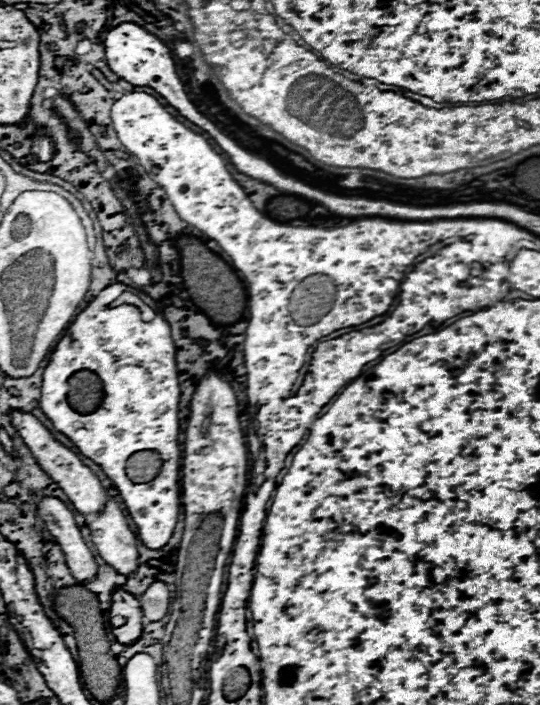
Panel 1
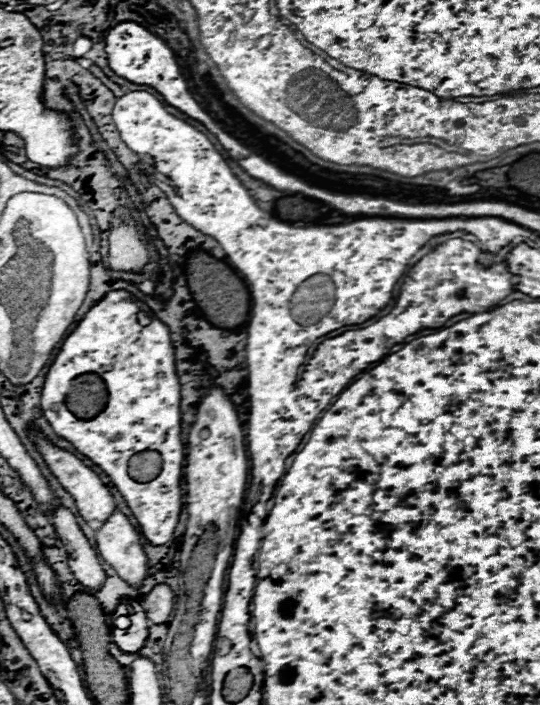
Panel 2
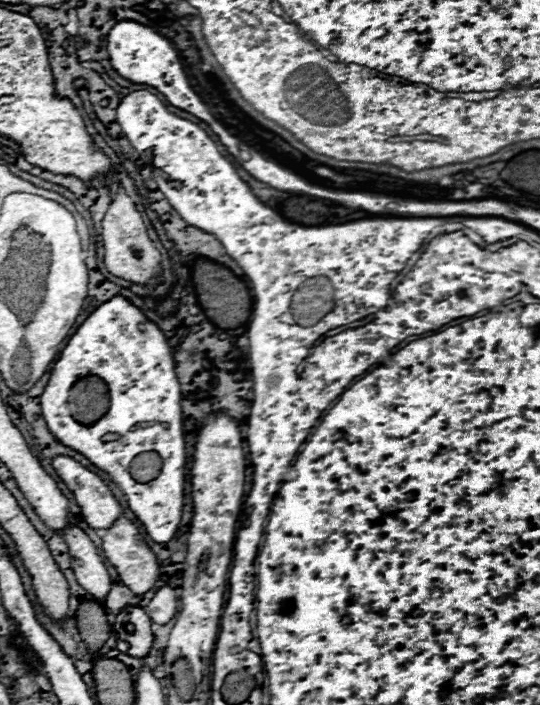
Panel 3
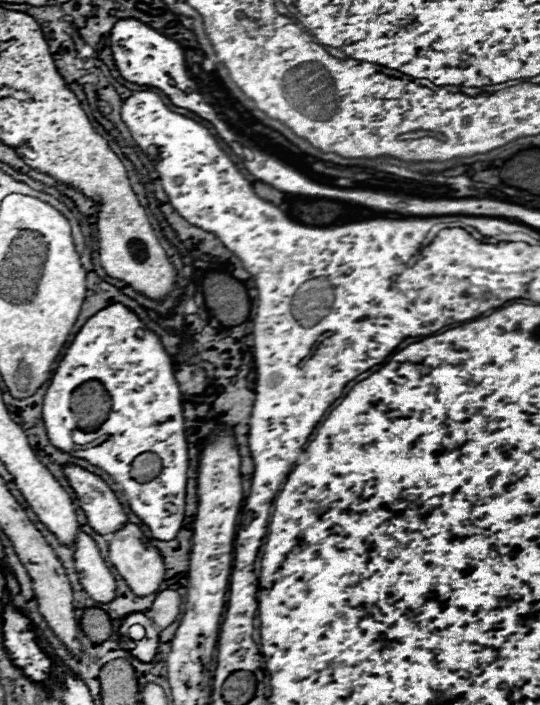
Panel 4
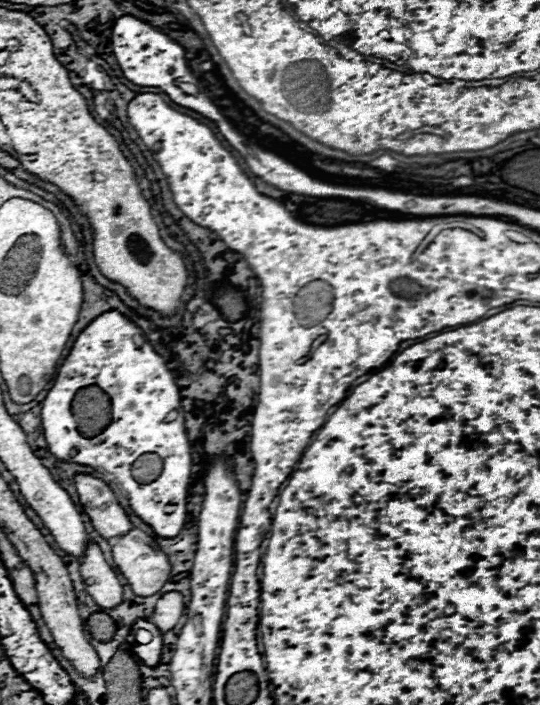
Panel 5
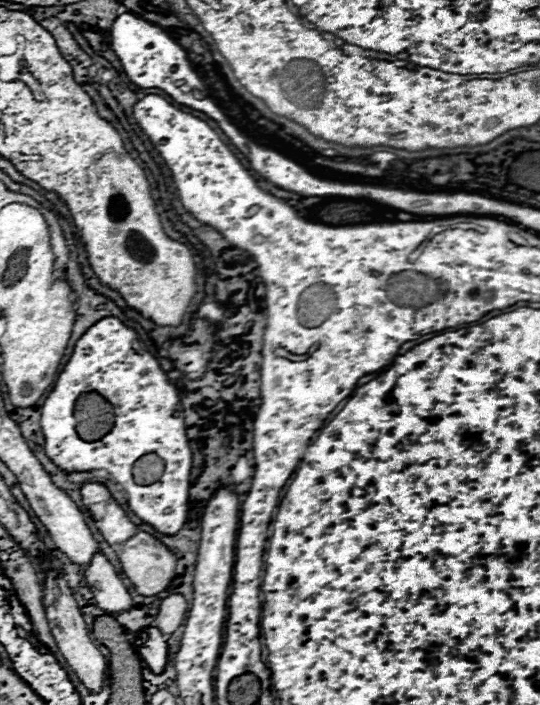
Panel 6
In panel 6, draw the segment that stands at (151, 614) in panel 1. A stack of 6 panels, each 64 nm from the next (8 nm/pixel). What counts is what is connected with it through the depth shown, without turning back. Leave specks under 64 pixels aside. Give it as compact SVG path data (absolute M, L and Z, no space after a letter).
M170 594L168 598L162 600L154 626L164 634L174 634L178 626L184 622L186 610L188 610L188 600L182 594Z

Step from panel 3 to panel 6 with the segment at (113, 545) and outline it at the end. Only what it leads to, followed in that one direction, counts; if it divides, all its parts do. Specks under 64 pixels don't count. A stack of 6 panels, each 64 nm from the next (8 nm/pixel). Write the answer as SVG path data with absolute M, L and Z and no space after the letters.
M138 532L134 538L124 542L118 550L118 560L124 568L124 574L132 580L136 592L142 596L160 594L170 586L172 578L176 576L176 562L178 562L176 554L170 548L166 548L166 544L162 544L158 538L146 532Z

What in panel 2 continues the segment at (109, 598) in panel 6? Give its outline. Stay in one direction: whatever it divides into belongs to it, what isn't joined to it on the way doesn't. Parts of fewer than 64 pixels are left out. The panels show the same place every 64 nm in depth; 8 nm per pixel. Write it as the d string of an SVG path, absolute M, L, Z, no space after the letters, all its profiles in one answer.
M58 508L54 514L54 530L68 552L68 566L74 578L90 592L98 592L106 582L106 572L102 570L100 558L80 526L76 518L66 508Z

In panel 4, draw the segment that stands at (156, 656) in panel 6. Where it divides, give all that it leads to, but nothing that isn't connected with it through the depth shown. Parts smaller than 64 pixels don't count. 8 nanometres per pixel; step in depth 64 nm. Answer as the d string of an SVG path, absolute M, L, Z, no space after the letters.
M136 612L136 614L130 614L124 624L142 624L144 630L146 630L146 638L144 640L124 640L122 642L122 648L128 650L134 658L142 660L142 662L152 662L154 656L158 654L158 630L154 628L152 620L148 620L144 614Z

